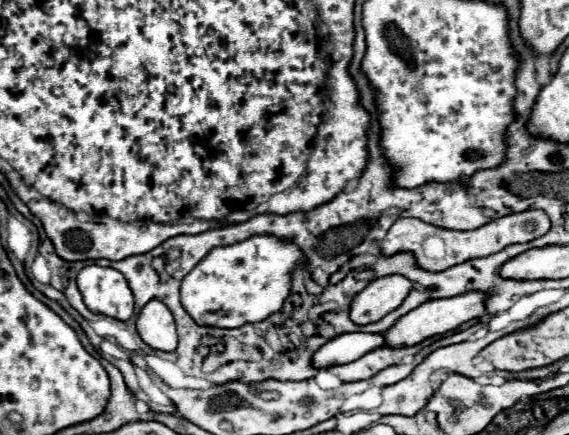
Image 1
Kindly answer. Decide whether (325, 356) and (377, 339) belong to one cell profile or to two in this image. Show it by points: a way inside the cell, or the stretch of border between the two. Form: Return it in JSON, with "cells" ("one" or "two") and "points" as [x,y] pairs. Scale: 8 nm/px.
{"cells":"one","points":[[351,346]]}

